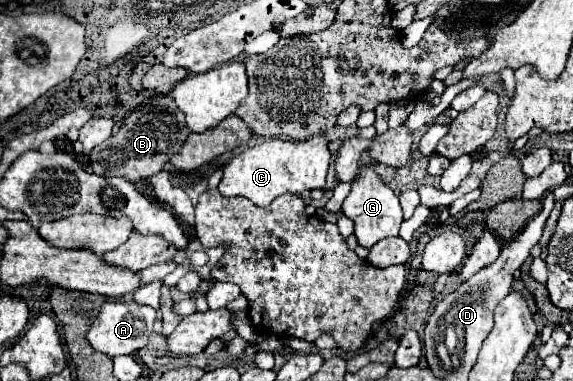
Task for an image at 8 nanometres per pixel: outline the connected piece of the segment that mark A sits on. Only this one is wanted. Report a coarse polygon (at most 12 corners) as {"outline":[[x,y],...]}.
{"outline":[[106,301],[86,339],[108,357],[148,343],[156,311]]}

